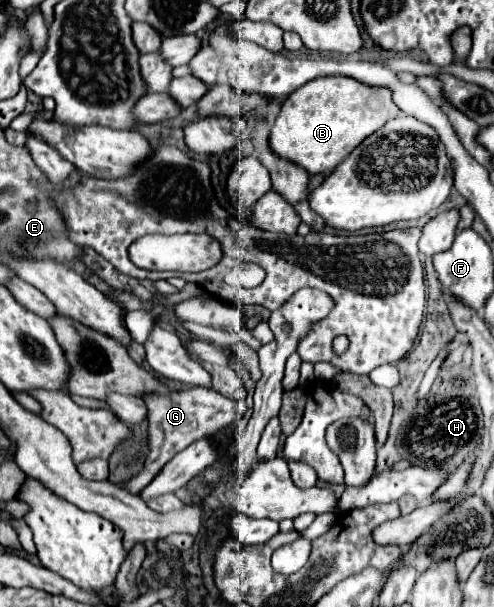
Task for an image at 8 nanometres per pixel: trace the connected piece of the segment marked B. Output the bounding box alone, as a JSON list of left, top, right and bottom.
[269,76,401,176]

